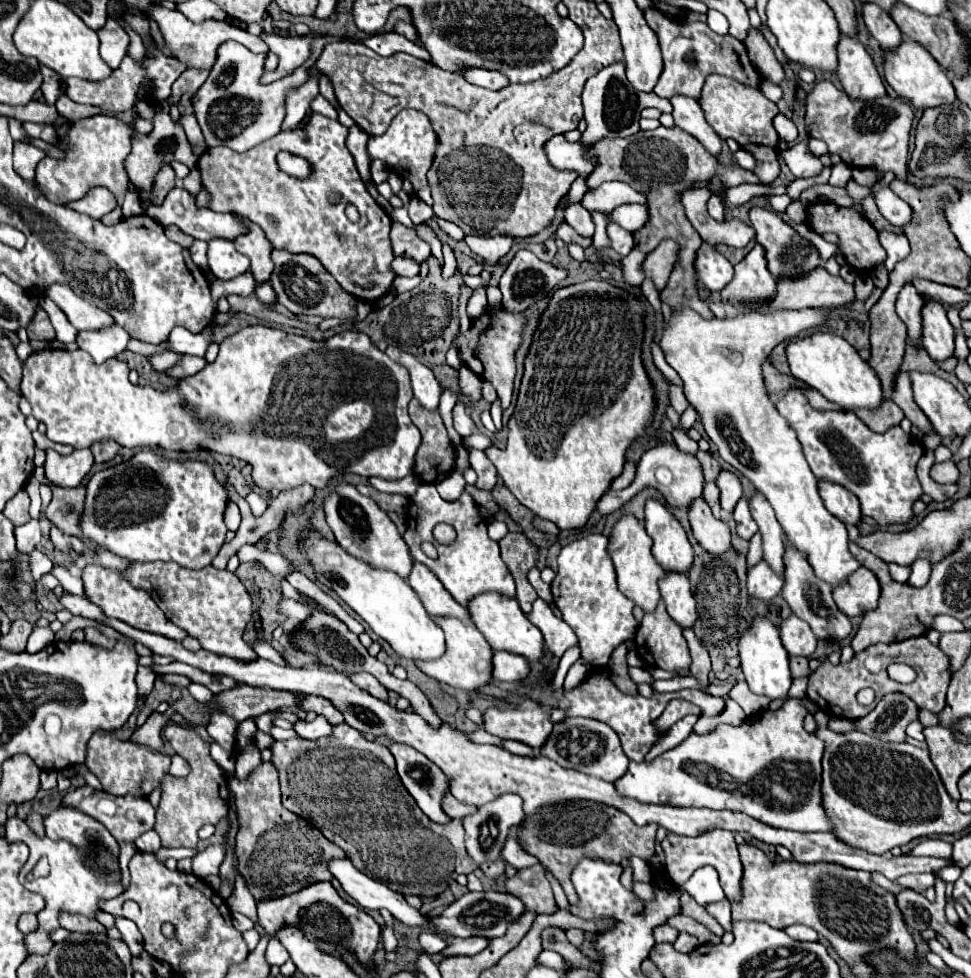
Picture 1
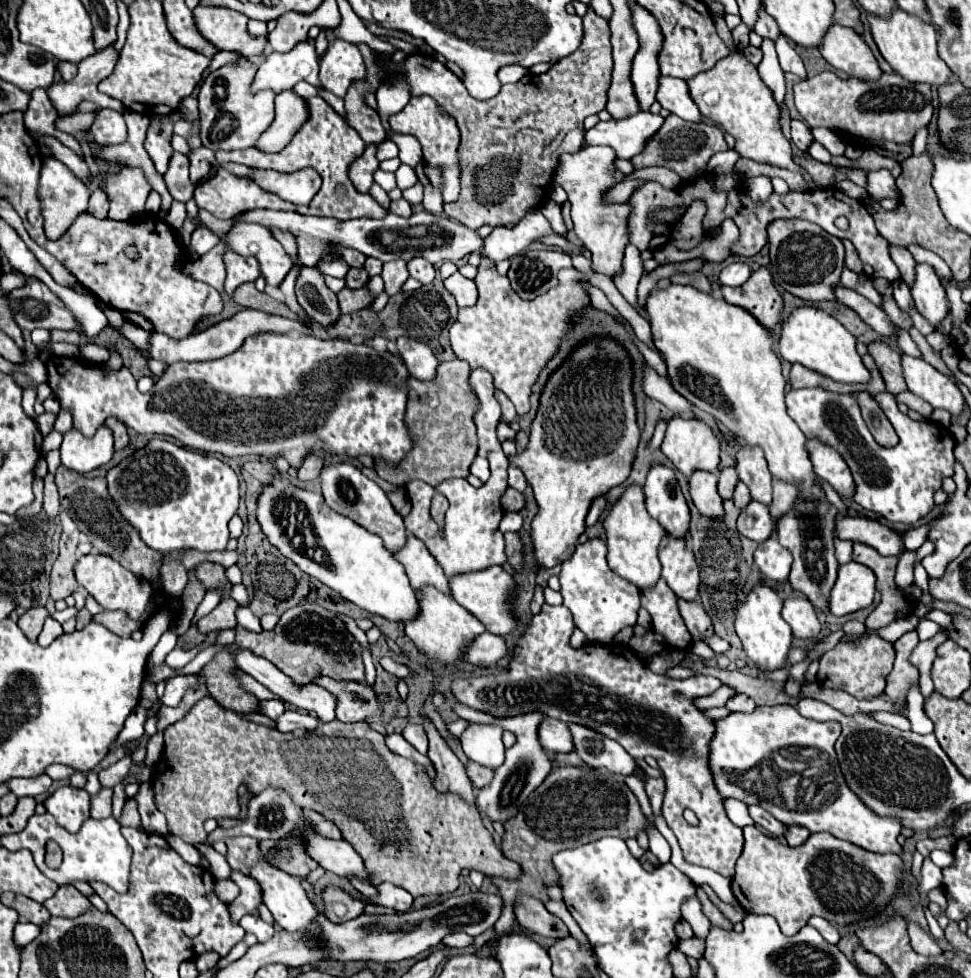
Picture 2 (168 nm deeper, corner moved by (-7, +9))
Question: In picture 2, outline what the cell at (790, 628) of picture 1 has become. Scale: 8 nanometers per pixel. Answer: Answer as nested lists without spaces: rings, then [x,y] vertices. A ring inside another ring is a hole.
[[[788,597],[782,607],[782,619],[790,625],[796,637],[814,639],[820,633],[820,621],[806,597]]]

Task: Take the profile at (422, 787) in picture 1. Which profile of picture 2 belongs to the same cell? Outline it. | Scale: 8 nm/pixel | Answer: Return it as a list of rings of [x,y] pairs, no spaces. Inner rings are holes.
[[[386,735],[386,745],[388,745],[388,749],[390,749],[392,753],[396,753],[396,755],[400,755],[400,757],[408,757],[408,759],[420,763],[422,767],[426,767],[428,775],[432,777],[432,761],[430,761],[426,755],[420,755],[402,735]]]

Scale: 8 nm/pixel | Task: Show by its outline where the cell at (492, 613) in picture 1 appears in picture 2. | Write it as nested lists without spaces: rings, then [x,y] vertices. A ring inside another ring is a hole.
[[[492,565],[482,571],[454,575],[448,579],[448,585],[450,585],[450,595],[456,599],[456,603],[460,603],[466,611],[470,611],[476,619],[480,619],[480,623],[486,627],[488,633],[506,635],[516,627],[516,619],[510,613],[510,603],[508,603],[510,593],[514,589],[514,581],[502,567]]]

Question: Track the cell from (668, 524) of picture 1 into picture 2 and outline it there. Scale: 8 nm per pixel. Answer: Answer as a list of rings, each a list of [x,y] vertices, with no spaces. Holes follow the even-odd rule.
[[[654,463],[644,483],[648,513],[672,535],[686,537],[690,523],[690,509],[676,481],[674,469]]]

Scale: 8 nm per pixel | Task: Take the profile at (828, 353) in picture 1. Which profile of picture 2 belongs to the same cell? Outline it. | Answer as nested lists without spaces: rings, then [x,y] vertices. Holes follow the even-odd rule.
[[[798,307],[782,323],[778,339],[780,355],[790,363],[800,363],[812,371],[828,375],[840,383],[864,383],[870,379],[860,355],[856,353],[856,339],[832,315],[816,307]]]

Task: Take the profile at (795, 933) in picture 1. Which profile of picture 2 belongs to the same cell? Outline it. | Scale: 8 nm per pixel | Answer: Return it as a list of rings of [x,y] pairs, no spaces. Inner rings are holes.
[[[812,917],[812,919],[810,919],[810,925],[816,927],[816,929],[820,931],[820,935],[822,935],[828,943],[838,945],[838,941],[840,941],[840,933],[838,933],[838,929],[836,929],[834,925],[830,925],[826,919],[822,919],[822,917]]]

